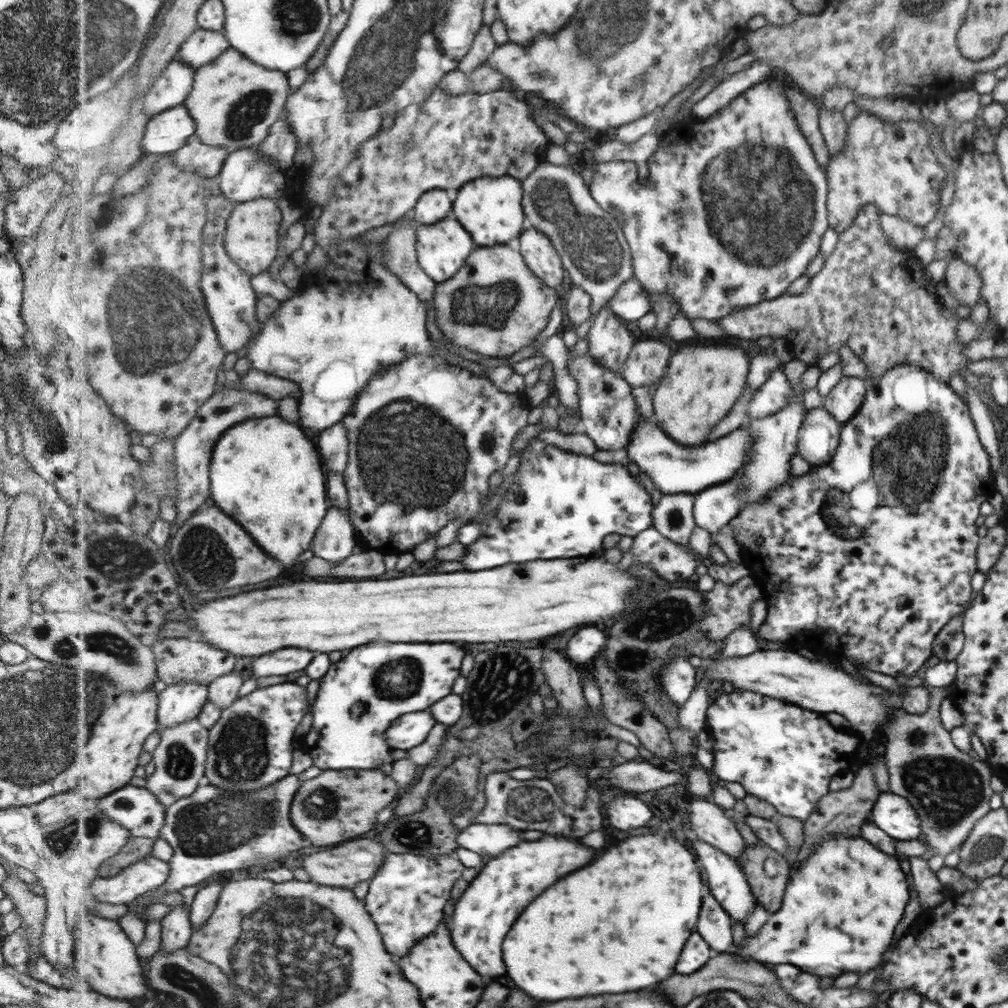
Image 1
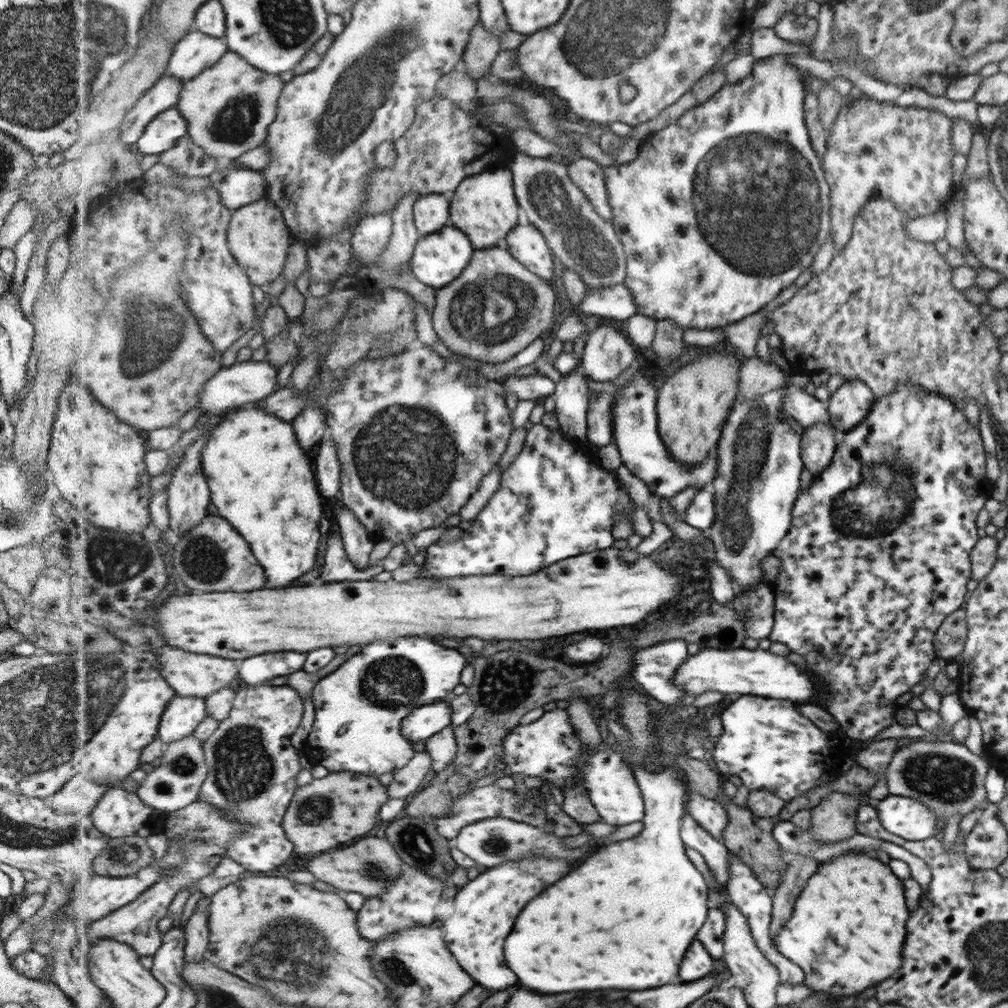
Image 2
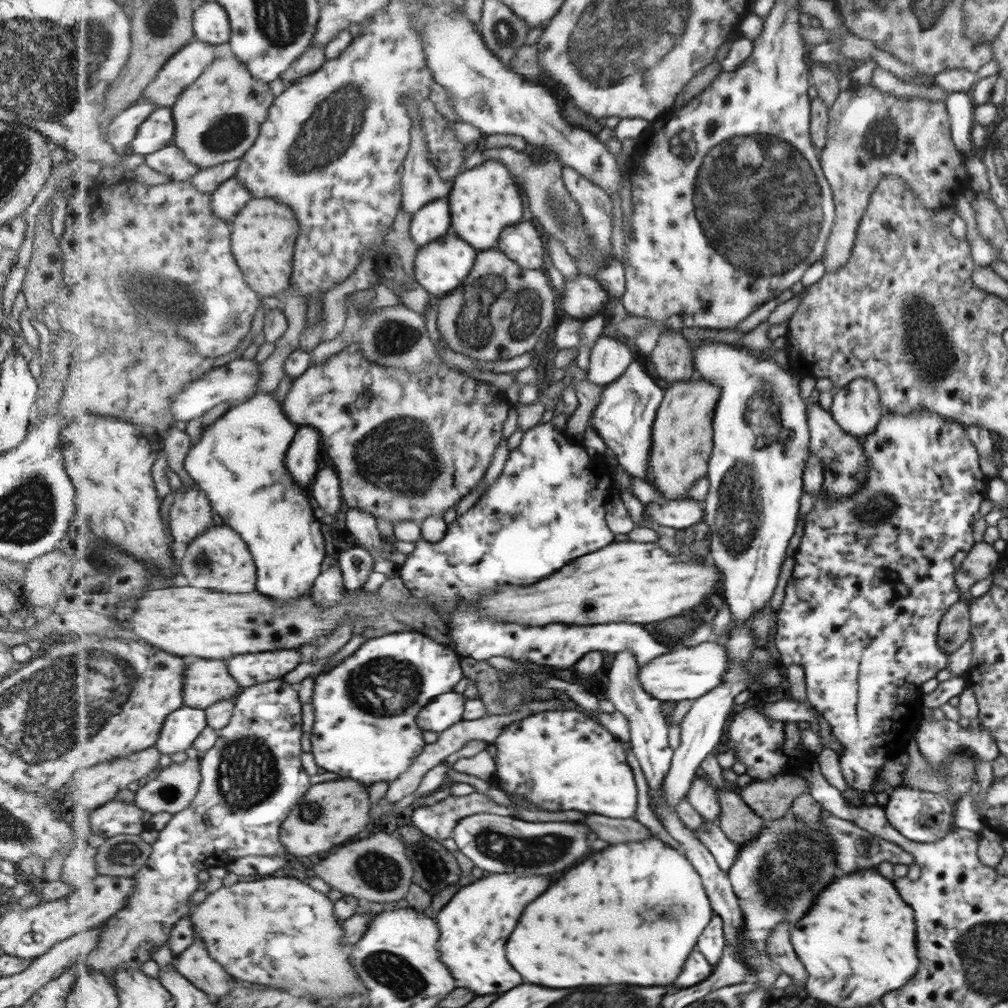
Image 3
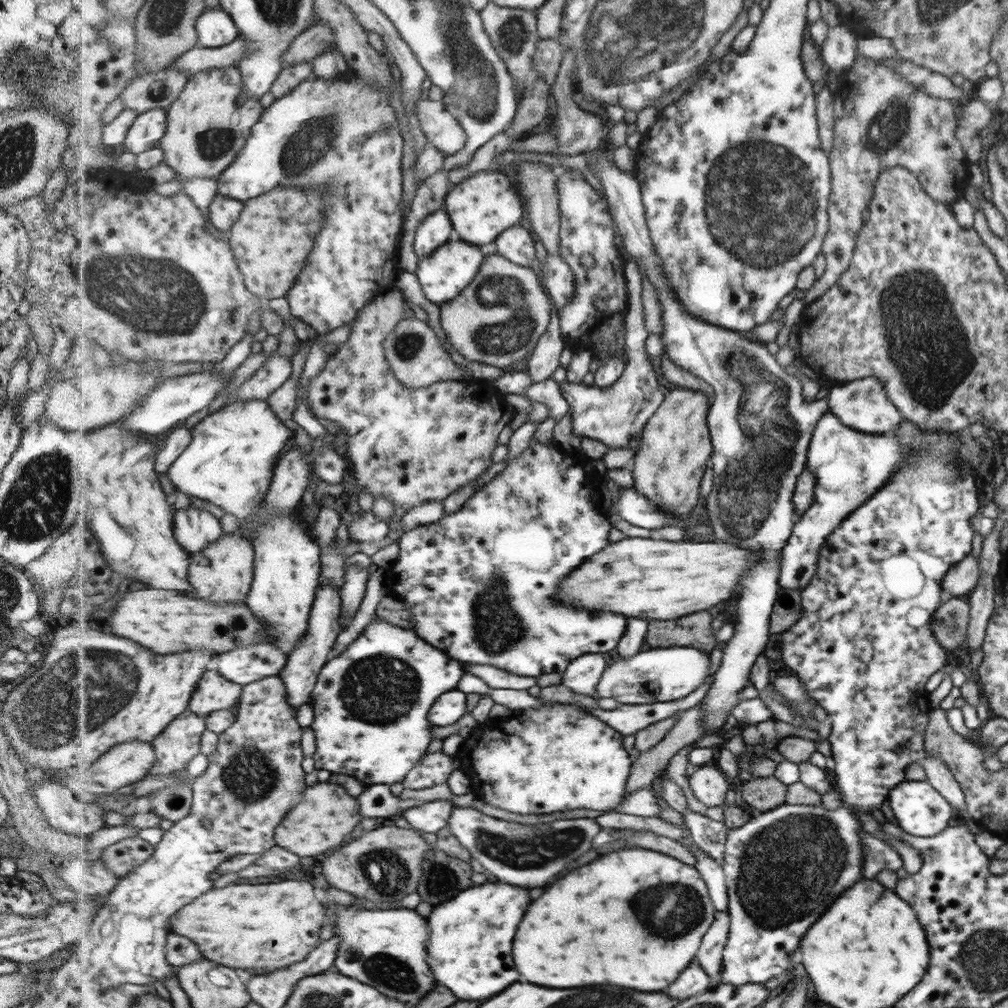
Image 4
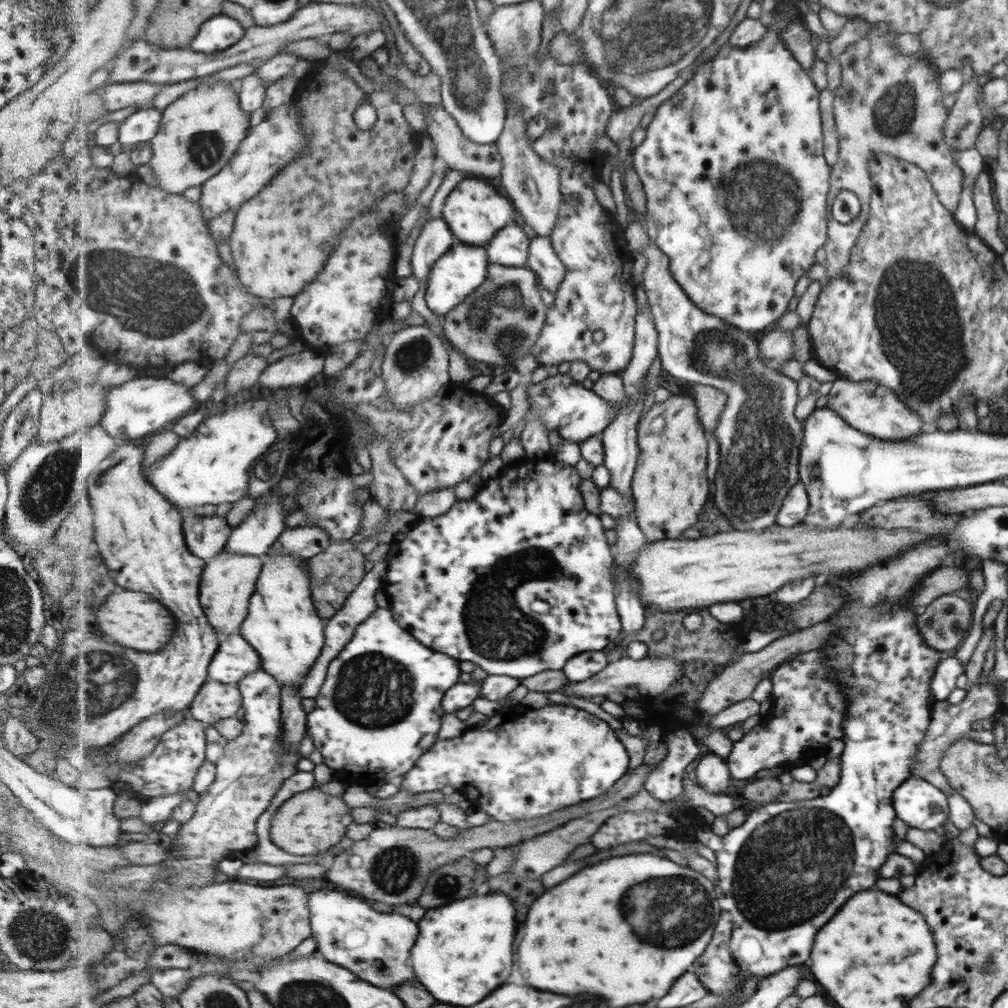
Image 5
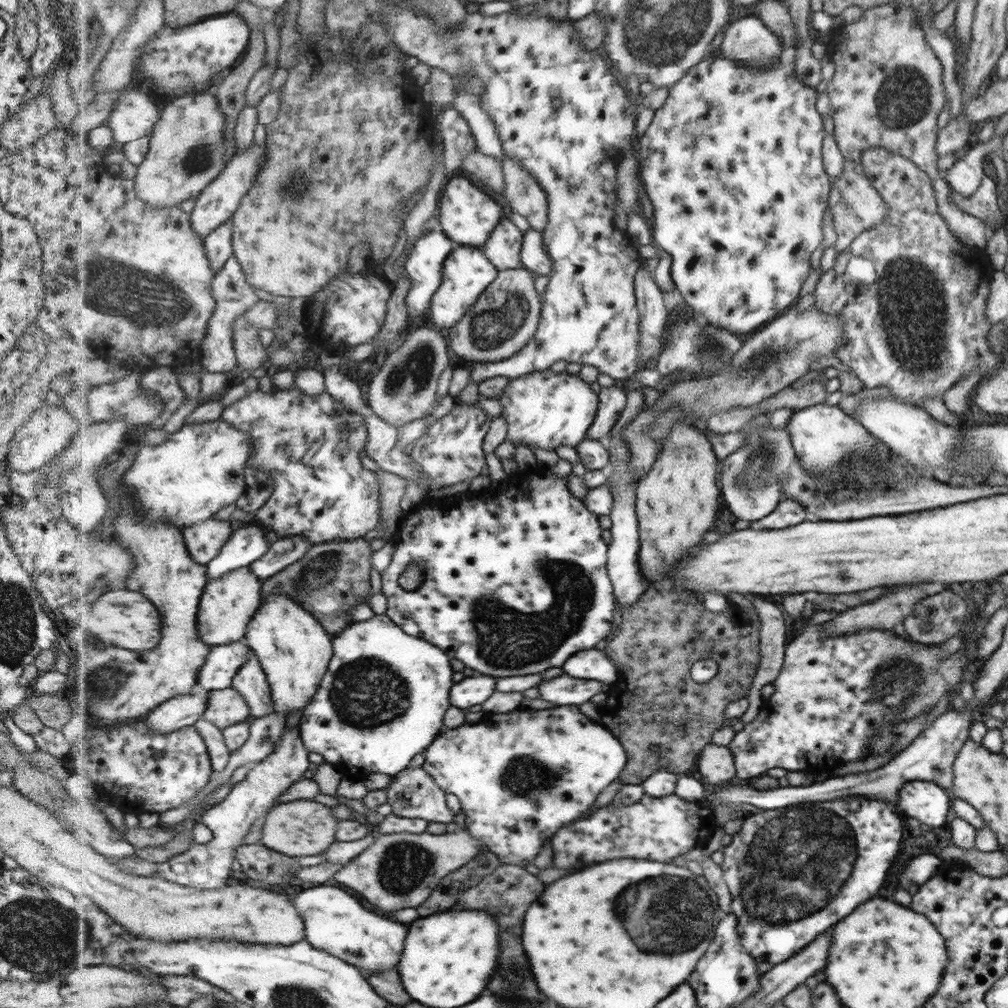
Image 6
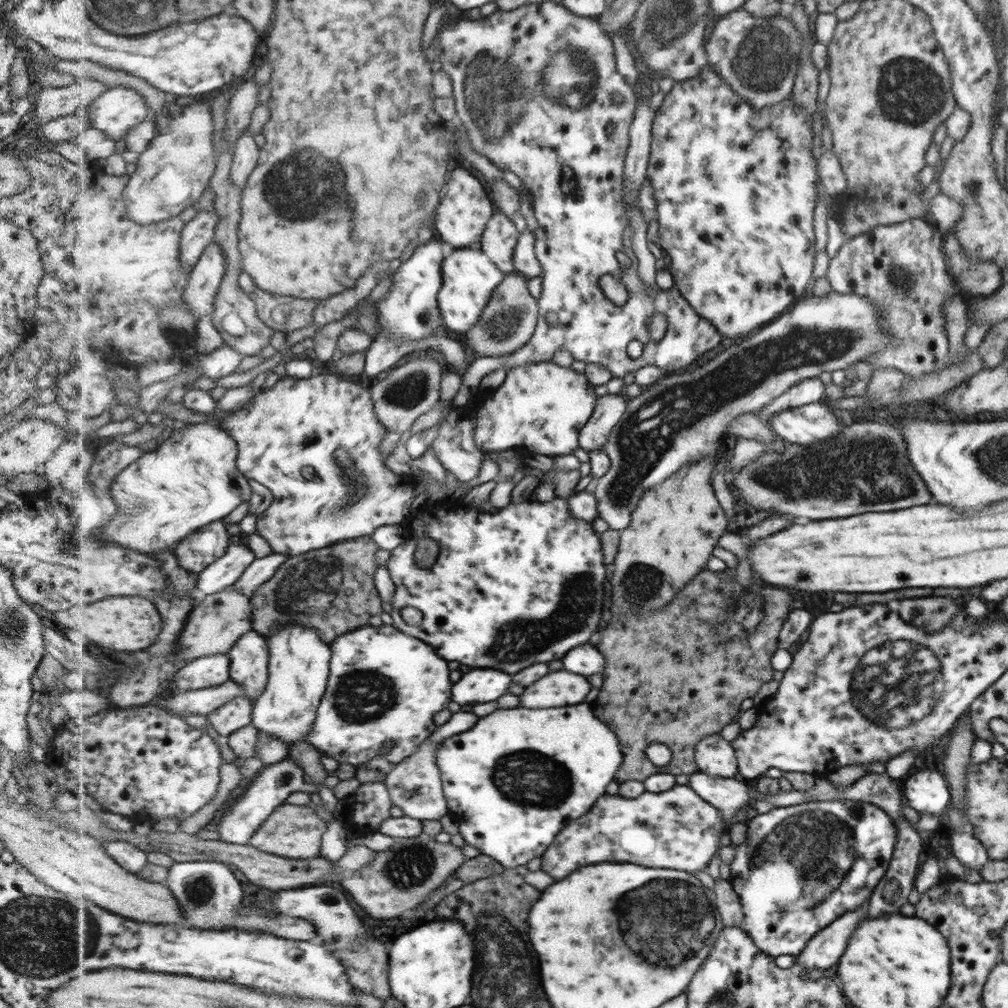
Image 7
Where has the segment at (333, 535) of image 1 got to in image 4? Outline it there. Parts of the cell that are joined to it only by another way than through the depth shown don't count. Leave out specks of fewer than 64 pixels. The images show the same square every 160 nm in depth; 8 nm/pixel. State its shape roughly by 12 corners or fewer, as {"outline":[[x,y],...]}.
{"outline":[[337,585],[316,592],[309,630],[280,677],[294,709],[311,704],[342,631]]}

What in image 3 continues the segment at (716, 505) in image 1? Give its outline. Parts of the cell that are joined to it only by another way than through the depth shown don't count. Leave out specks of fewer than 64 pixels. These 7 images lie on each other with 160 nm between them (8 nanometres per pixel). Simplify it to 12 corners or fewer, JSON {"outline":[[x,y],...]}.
{"outline":[[703,502],[646,504],[644,519],[674,529],[704,520]]}

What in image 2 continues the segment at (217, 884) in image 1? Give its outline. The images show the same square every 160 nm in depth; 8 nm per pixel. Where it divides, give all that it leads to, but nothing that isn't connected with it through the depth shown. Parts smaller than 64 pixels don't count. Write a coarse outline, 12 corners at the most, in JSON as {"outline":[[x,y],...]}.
{"outline":[[203,896],[183,928],[186,962],[205,961],[210,948],[209,909]]}

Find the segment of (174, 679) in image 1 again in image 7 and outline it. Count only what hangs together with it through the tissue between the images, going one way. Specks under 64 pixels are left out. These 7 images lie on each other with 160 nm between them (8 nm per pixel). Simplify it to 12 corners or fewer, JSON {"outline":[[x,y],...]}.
{"outline":[[241,695],[210,713],[219,735],[252,723],[252,699]]}

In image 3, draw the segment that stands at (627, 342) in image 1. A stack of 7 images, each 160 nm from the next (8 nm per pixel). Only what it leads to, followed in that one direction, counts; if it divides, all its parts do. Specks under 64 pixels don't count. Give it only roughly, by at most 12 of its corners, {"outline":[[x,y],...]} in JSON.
{"outline":[[602,336],[587,380],[605,386],[635,360],[633,348]]}

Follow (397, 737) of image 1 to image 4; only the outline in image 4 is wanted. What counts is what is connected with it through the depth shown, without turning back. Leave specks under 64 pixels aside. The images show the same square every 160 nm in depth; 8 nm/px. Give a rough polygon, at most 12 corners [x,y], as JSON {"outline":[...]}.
{"outline":[[451,690],[432,706],[429,720],[451,726],[468,713],[467,694]]}

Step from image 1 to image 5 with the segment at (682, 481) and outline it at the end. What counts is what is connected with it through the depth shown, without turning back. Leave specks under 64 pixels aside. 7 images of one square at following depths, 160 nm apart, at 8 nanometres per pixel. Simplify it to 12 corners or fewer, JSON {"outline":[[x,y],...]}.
{"outline":[[573,372],[532,384],[525,424],[562,439],[602,435],[621,411]]}

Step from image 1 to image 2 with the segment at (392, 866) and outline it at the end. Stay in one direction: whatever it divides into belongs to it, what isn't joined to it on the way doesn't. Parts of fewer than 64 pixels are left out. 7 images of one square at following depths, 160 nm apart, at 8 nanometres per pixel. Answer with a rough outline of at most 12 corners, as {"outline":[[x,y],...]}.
{"outline":[[405,867],[365,899],[358,925],[375,942],[435,924],[448,882]]}

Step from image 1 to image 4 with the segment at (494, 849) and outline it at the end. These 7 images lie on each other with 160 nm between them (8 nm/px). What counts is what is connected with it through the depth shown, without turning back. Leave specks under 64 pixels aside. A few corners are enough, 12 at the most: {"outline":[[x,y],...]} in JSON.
{"outline":[[454,808],[447,827],[491,876],[545,886],[591,850],[593,818],[523,825]]}

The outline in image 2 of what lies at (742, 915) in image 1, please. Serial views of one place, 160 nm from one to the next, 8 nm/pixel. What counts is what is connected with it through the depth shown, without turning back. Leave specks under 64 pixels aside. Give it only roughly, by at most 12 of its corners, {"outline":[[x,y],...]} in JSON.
{"outline":[[688,813],[681,836],[719,885],[731,879],[731,851]]}

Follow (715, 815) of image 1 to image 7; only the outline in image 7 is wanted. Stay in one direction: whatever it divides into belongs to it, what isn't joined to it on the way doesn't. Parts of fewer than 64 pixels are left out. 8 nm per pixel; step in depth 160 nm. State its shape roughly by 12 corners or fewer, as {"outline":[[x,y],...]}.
{"outline":[[721,733],[695,746],[698,770],[739,774],[736,748]]}

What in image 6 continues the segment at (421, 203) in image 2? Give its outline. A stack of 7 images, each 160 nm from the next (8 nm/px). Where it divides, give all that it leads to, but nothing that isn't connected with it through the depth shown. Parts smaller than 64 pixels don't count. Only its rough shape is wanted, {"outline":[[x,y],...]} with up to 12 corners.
{"outline":[[430,231],[403,266],[409,318],[431,311],[453,240]]}

